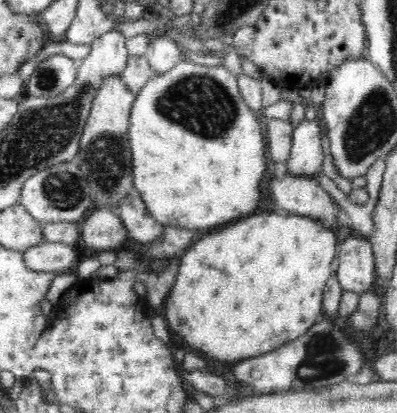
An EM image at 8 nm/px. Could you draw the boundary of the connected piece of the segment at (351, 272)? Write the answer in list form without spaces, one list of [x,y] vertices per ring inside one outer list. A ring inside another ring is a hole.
[[[349,236],[338,245],[336,276],[342,290],[360,294],[374,283],[375,256],[367,239]]]

